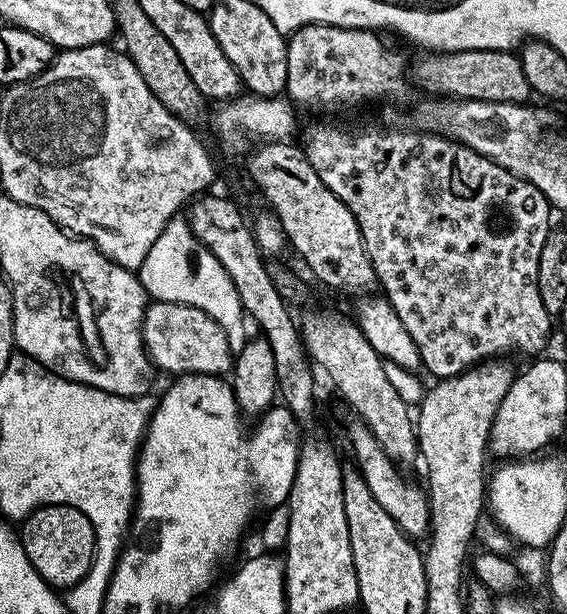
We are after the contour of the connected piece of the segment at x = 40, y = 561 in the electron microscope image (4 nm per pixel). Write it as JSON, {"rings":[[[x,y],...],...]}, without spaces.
{"rings":[[[48,504],[37,508],[19,528],[21,545],[31,564],[49,585],[58,590],[73,588],[93,565],[95,534],[91,520],[81,510],[66,504]]]}

